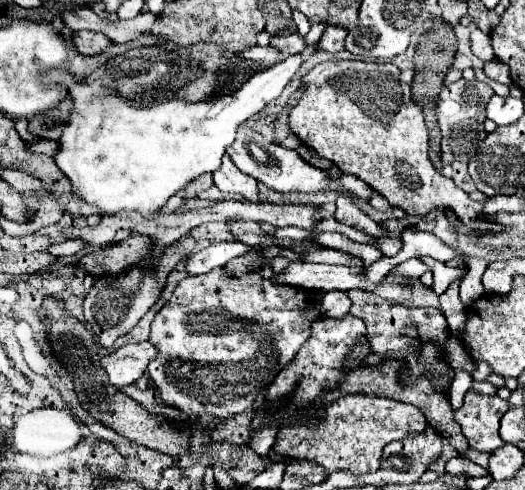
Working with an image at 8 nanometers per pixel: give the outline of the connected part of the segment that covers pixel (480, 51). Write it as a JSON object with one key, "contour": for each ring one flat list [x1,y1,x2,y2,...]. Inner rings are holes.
{"contour":[[475,28,471,32,471,50,473,50,473,54,479,60,491,60,491,58,495,58,493,48,491,48,491,42,489,42,489,36,483,34,479,28]]}

